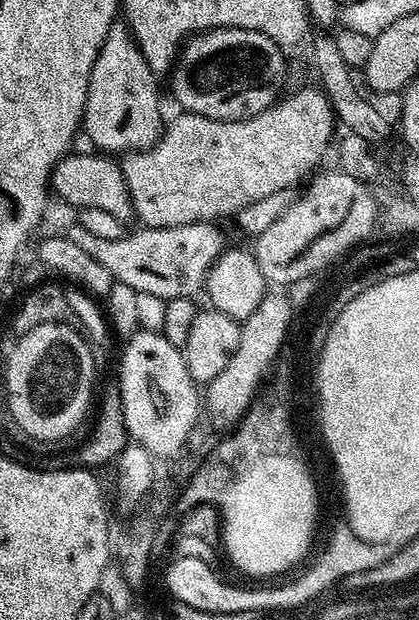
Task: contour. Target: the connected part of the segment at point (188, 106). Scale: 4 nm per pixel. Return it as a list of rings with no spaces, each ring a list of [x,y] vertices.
[[[210,28],[191,35],[168,76],[177,107],[183,112],[217,120],[252,118],[277,104],[283,95],[286,56],[272,38],[256,30]]]

